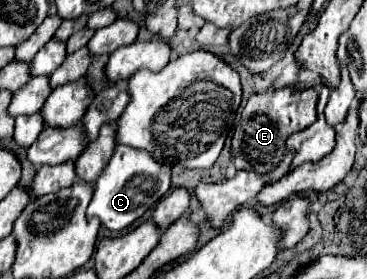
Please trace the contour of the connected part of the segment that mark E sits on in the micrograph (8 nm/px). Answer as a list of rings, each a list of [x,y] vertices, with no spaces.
[[[287,85],[281,89],[271,89],[267,93],[251,95],[231,137],[231,153],[235,167],[255,173],[273,171],[285,155],[287,137],[295,131],[309,127],[317,119],[317,99],[317,89],[299,89],[297,85]]]

